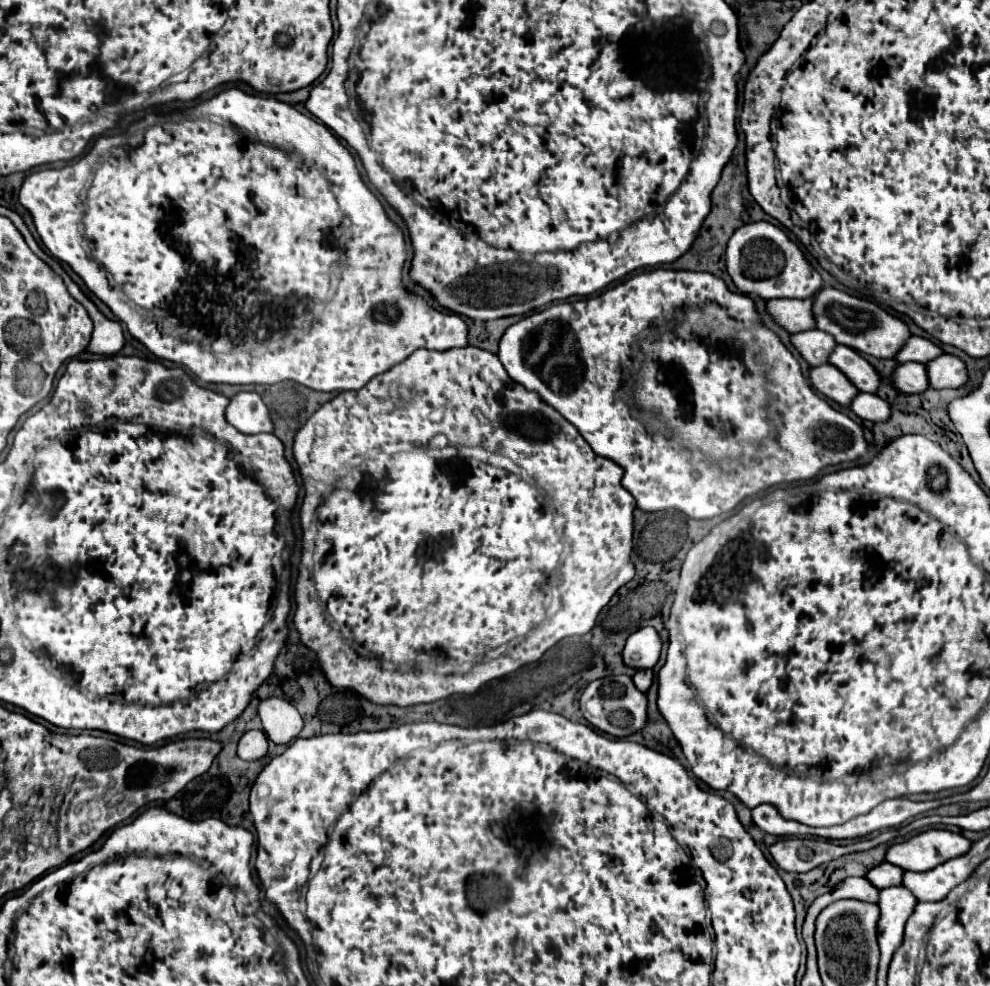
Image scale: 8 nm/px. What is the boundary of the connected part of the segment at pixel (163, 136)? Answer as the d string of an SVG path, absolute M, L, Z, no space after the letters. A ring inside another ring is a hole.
M228 88L228 90L220 92L212 100L206 100L206 102L198 104L196 108L188 110L186 116L210 116L210 120L208 118L202 118L202 120L176 118L174 120L174 118L150 114L144 120L132 124L128 128L126 136L116 136L116 138L120 138L120 146L112 146L112 150L110 150L110 138L100 138L96 142L96 146L92 148L92 152L86 154L76 164L68 164L68 166L56 168L56 170L34 172L24 180L22 190L20 190L20 204L26 210L30 210L34 224L36 224L36 230L38 230L42 242L46 244L46 248L58 260L70 264L72 270L86 282L86 286L104 304L108 304L110 310L122 322L126 322L130 334L136 340L140 340L152 354L188 368L194 376L198 376L204 382L276 384L282 380L294 380L294 382L304 384L312 390L332 392L332 390L360 390L362 386L366 386L366 382L370 378L386 372L390 366L402 362L404 358L408 358L418 348L450 350L450 348L460 348L460 346L468 344L466 342L468 328L462 322L462 318L458 318L456 314L440 314L440 312L432 310L422 298L406 292L400 286L402 264L406 260L406 246L404 246L402 230L394 222L388 220L380 200L362 182L352 154L328 132L328 128L324 124L320 124L318 120L298 112L296 108L292 108L286 102L280 102L276 98L252 96L252 94L246 94L238 88ZM272 146L284 146L284 150L296 150L296 154L300 154L300 156L294 156L290 152L282 152L282 150L272 148ZM96 156L100 156L102 164L96 162ZM84 178L88 178L86 184L92 180L90 188L84 186ZM84 188L88 188L88 202L84 206L80 206L80 190L84 190ZM342 218L348 218L348 228L342 224ZM330 266L333 269L342 268L340 278L338 278L338 288L333 295L330 294L332 293L330 287L324 287L326 278L330 278ZM108 272L114 276L116 284L122 286L122 292L108 282ZM156 322L160 322L160 330L162 330L162 326L170 328L170 334L160 334L160 330L156 330ZM224 344L234 346L234 350L230 352L230 358L220 358L218 354L214 354Z

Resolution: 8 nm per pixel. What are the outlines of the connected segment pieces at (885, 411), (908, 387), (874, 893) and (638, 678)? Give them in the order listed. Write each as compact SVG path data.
M858 394L850 408L864 420L870 422L886 422L890 418L890 404L882 400L878 394Z
M920 362L900 364L894 372L894 386L904 394L920 394L928 390L928 372Z
M846 878L840 884L834 886L832 890L832 902L842 900L842 898L858 898L864 902L878 902L880 890L872 886L866 878Z
M638 670L636 674L634 674L634 684L636 684L636 688L638 690L642 690L642 692L646 692L650 686L652 686L652 680L654 680L654 672L652 670Z

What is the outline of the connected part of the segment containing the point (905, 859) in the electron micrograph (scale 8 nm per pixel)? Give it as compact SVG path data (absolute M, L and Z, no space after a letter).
M926 830L906 842L890 846L890 850L886 852L886 860L904 870L926 872L942 862L966 854L970 848L972 842L958 832Z

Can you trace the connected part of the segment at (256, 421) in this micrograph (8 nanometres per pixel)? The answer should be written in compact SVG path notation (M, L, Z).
M238 392L226 408L226 420L244 434L262 434L274 430L270 410L256 392Z

